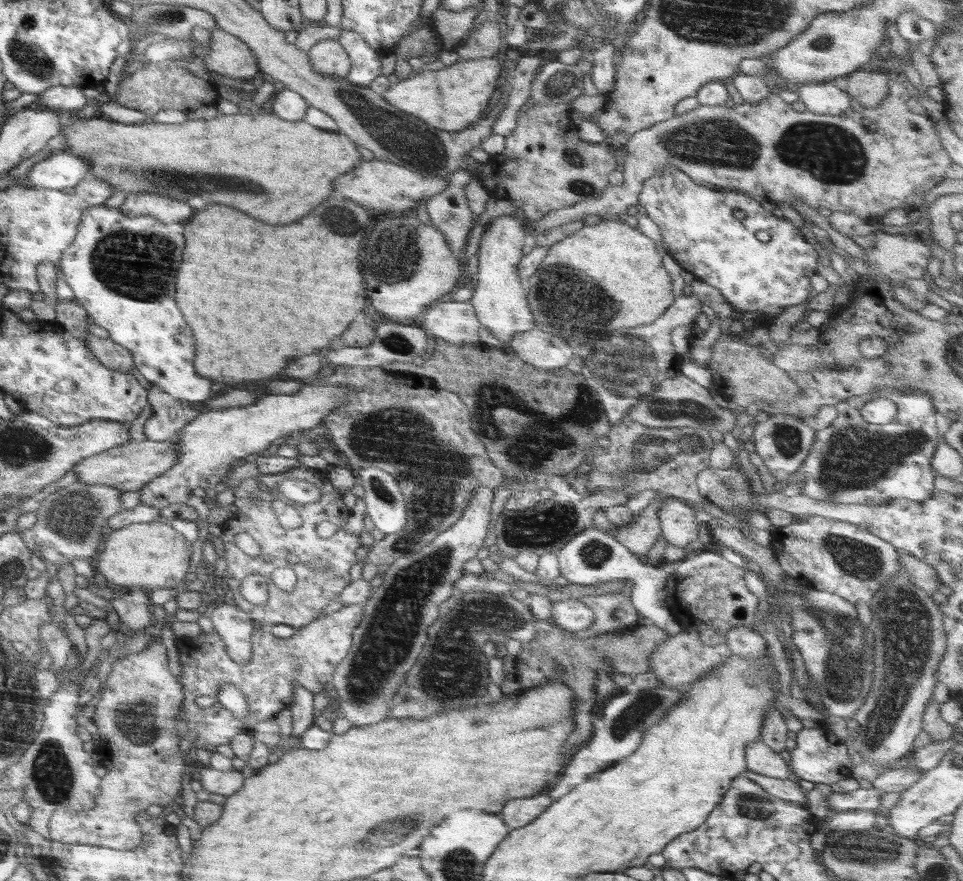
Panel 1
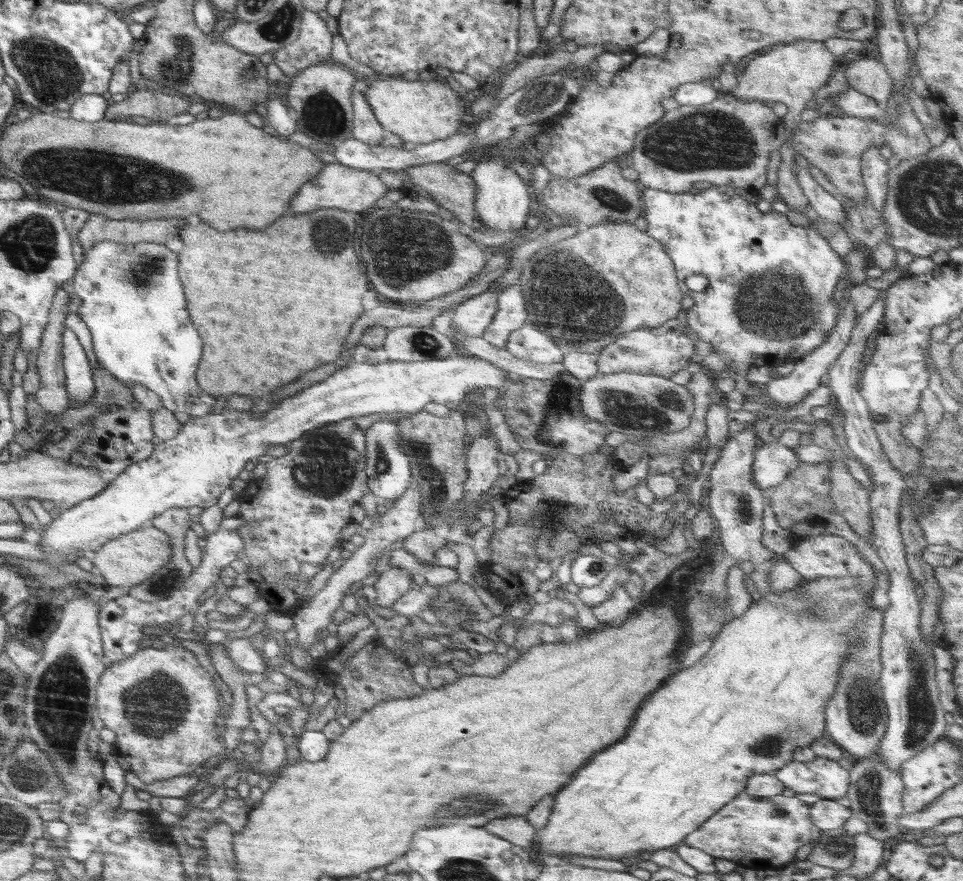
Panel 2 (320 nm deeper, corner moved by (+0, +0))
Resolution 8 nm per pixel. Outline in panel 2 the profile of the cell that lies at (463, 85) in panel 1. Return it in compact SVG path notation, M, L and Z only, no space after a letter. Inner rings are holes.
M382 77L373 82L364 92L378 123L397 134L404 143L421 145L448 138L464 128L462 116L469 112L469 102L447 83L440 81L408 81L403 77Z

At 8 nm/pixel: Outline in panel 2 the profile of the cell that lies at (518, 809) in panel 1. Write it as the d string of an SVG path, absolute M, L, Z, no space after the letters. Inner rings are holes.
M507 816L502 820L492 820L483 827L516 846L526 849L528 854L533 854L533 847L536 844L538 830L532 826L525 816Z

